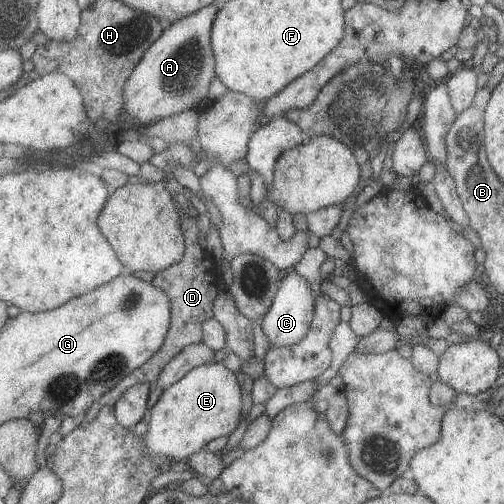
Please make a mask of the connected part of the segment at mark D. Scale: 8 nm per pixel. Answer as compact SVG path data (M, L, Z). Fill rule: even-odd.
M182 213L181 227L185 236L185 253L182 260L178 264L159 272L154 278L154 284L168 295L171 306L171 321L165 341L160 350L148 362L139 366L134 372L128 374L122 382L114 386L112 390L104 393L94 401L94 404L85 412L82 422L84 425L90 425L91 422L94 422L103 406L114 406L131 386L146 383L152 388L156 387L157 378L167 362L172 360L185 346L202 341L202 323L205 320L214 318L213 304L219 292L217 287L220 283L220 273L216 268L215 257L198 243L198 237L202 232L199 226L198 213L194 218Z

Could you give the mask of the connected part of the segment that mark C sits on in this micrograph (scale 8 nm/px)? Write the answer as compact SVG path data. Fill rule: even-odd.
M294 269L284 272L278 292L273 298L270 310L260 320L262 330L269 340L269 346L291 347L298 344L308 334L315 315L314 296L310 283Z

